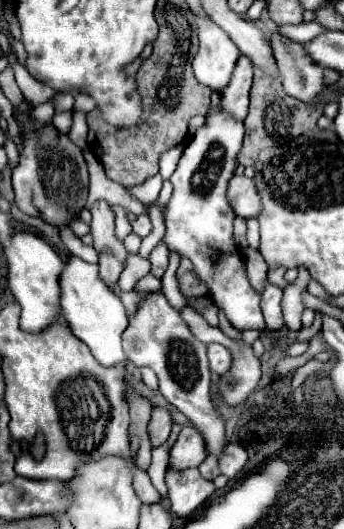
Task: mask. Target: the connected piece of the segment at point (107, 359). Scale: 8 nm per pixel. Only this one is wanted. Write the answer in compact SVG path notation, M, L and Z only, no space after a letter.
M69 257L67 265L63 269L63 279L59 283L61 283L63 317L67 319L67 323L71 327L71 333L91 349L91 353L95 355L95 359L103 367L115 367L115 365L125 367L125 375L123 375L125 401L129 405L129 397L135 391L135 387L131 385L133 371L129 369L129 359L127 359L127 355L123 353L123 347L121 347L121 335L129 325L121 299L99 279L97 265L87 263L79 257Z

